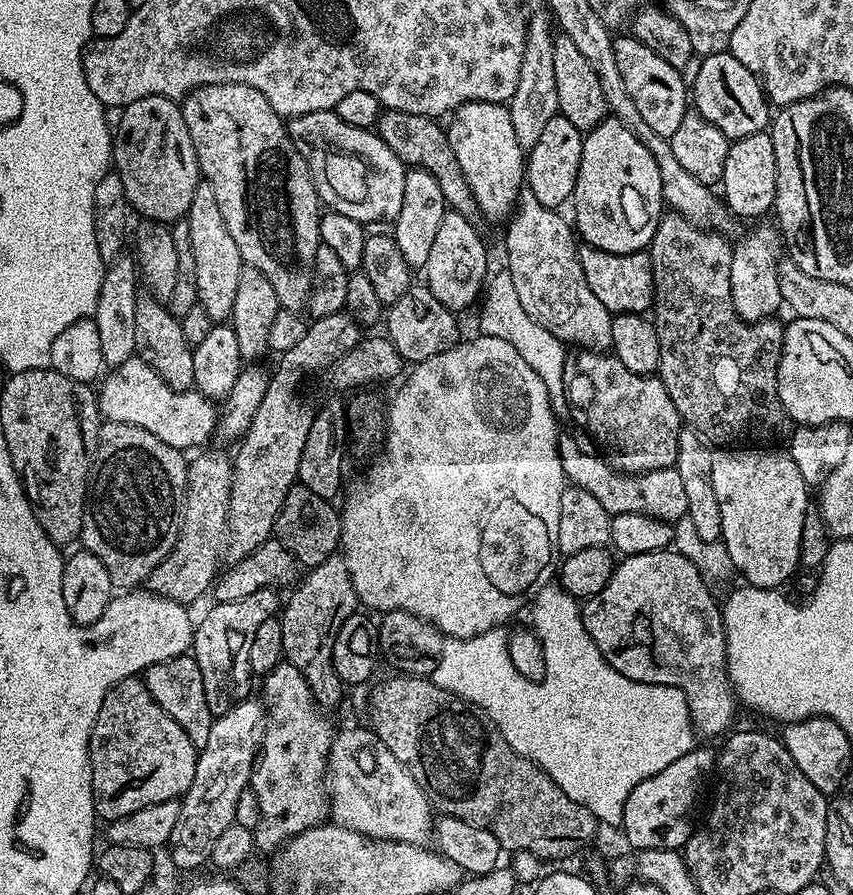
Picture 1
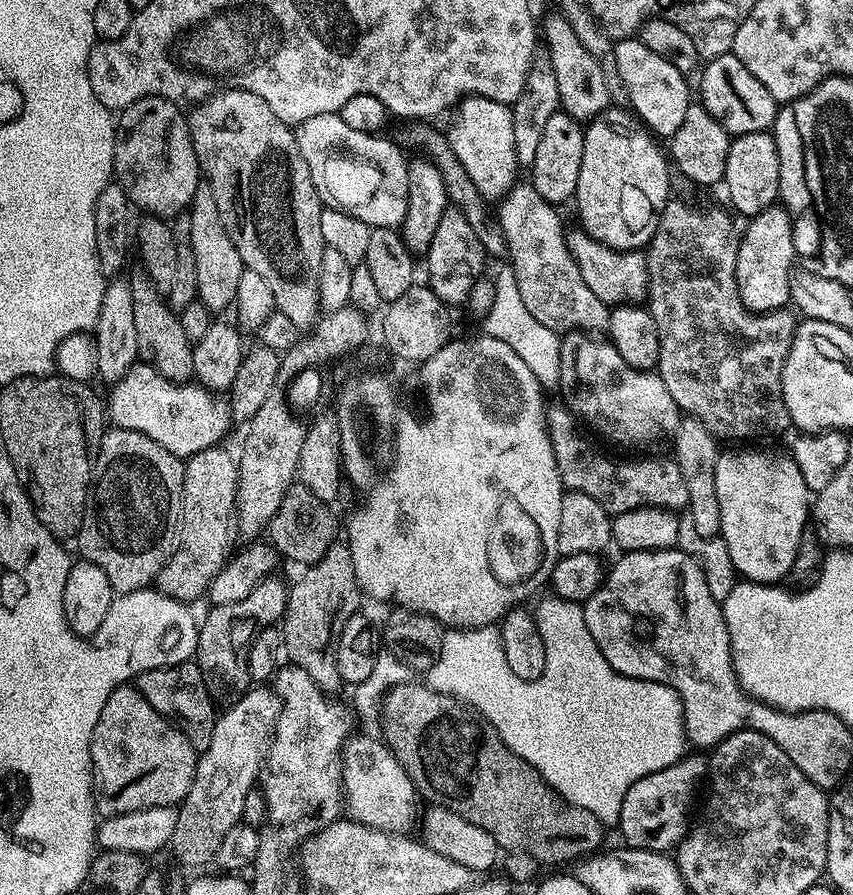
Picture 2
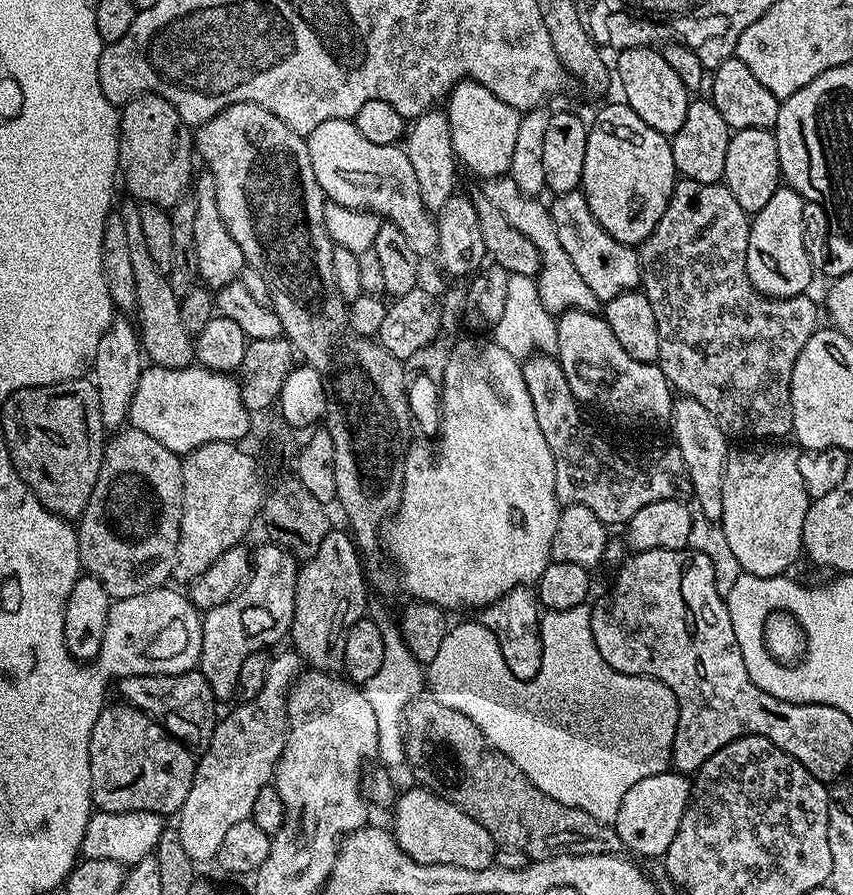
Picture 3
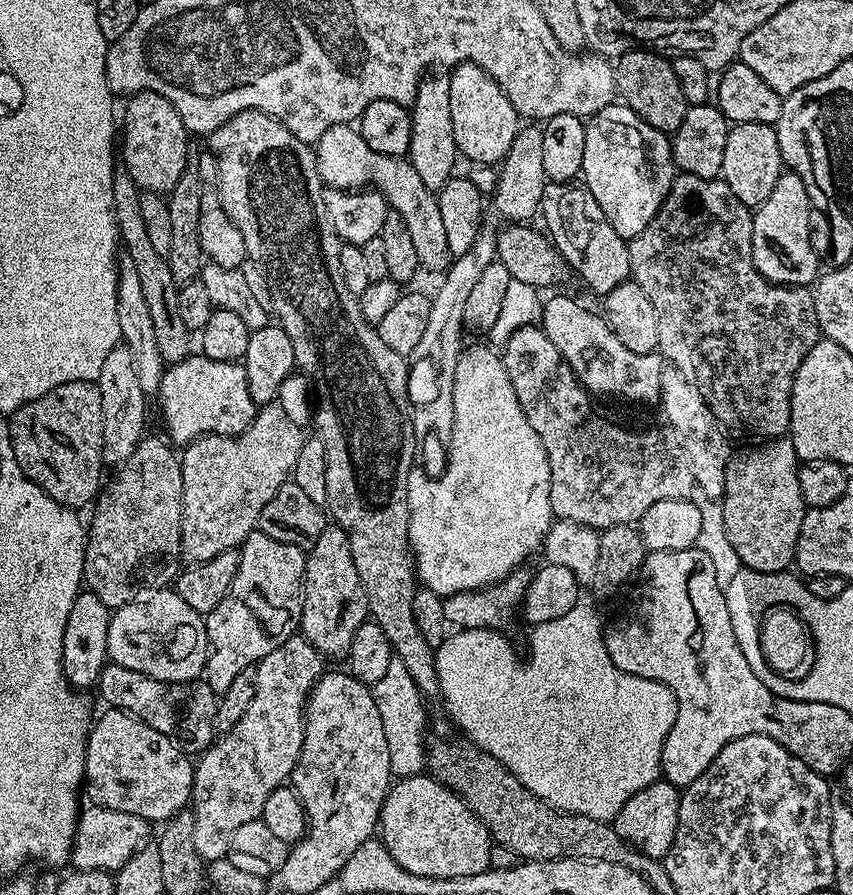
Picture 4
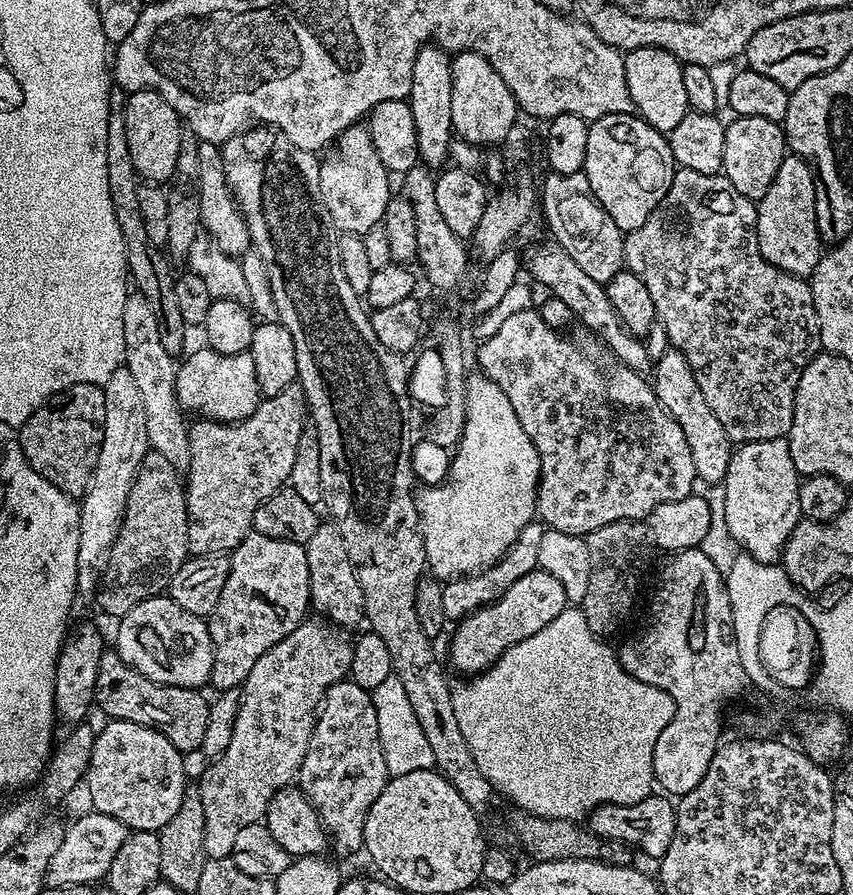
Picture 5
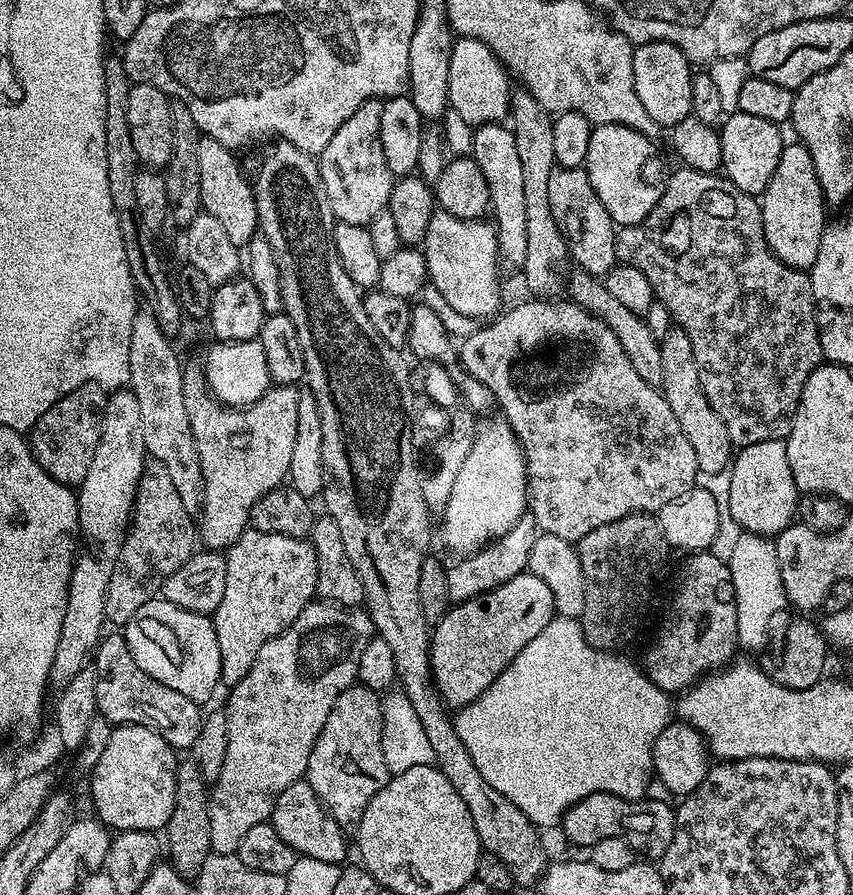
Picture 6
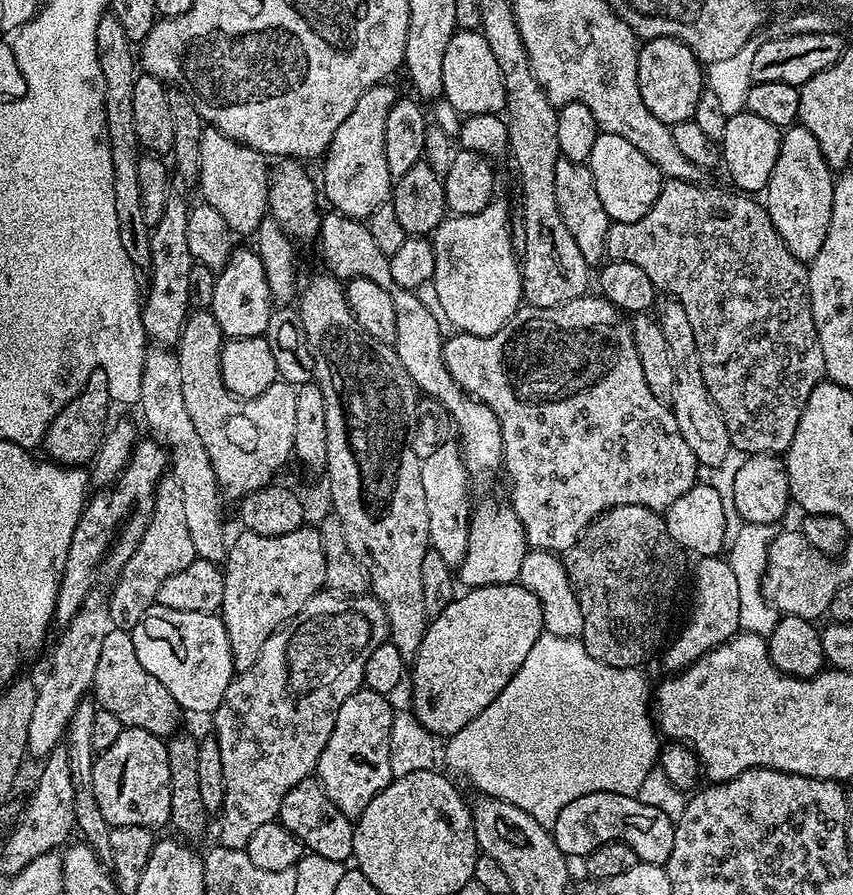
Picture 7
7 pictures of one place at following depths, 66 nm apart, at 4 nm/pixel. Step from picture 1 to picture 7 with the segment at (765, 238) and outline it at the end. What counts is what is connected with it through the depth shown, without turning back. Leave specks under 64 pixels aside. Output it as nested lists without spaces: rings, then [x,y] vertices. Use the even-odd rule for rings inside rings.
[[[793,126],[781,135],[778,162],[774,162],[774,174],[766,189],[766,207],[774,230],[786,242],[786,250],[794,258],[811,262],[826,242],[826,230],[830,230],[830,214],[834,206],[836,180],[834,169],[826,162],[814,134],[802,126]]]

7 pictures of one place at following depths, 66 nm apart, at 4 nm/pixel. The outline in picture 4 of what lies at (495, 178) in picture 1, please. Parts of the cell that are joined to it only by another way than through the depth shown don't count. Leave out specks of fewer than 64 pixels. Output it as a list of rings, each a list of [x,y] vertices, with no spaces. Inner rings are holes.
[[[457,64],[448,76],[450,82],[450,119],[454,122],[457,153],[468,162],[499,165],[510,150],[510,142],[522,131],[522,118],[514,110],[510,98],[482,70],[473,64]]]

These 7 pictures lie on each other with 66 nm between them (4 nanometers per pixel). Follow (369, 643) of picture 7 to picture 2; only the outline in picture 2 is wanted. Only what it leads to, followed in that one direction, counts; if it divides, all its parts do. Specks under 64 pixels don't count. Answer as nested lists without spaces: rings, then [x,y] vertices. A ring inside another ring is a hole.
[[[252,686],[237,704],[227,705],[217,715],[214,734],[210,734],[210,746],[199,753],[192,785],[176,814],[170,852],[186,867],[211,865],[230,826],[243,821],[242,806],[246,806],[246,794],[257,787],[264,758],[276,735],[279,713],[280,698],[275,691],[268,686]]]

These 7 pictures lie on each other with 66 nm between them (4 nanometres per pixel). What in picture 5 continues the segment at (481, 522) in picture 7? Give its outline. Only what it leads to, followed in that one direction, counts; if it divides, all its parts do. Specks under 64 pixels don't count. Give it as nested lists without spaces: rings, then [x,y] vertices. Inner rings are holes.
[[[533,520],[523,528],[522,533],[509,548],[507,555],[498,563],[469,576],[460,576],[458,579],[447,581],[442,592],[442,610],[446,613],[447,621],[459,622],[468,614],[476,612],[477,609],[494,603],[518,578],[522,578],[524,574],[539,567],[538,546],[541,545],[542,534],[545,530],[545,525],[541,521]]]

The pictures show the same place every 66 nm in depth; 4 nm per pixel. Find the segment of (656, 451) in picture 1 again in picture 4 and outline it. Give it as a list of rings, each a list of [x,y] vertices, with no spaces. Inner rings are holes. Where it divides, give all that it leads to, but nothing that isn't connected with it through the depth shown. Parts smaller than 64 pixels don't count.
[[[552,296],[549,300],[547,297],[540,309],[538,324],[546,338],[554,342],[554,350],[562,354],[576,380],[593,397],[613,396],[632,404],[659,405],[662,374],[666,367],[659,351],[634,354],[634,350],[626,350],[601,313],[583,308],[572,296]]]

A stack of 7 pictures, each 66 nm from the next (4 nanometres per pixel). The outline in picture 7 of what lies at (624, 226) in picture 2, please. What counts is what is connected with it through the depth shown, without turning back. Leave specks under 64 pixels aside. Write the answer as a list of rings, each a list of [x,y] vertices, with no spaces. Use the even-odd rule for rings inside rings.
[[[601,131],[586,163],[590,174],[594,174],[594,190],[598,190],[598,198],[606,209],[609,221],[638,222],[638,218],[642,218],[642,214],[654,206],[662,187],[658,166],[654,166],[654,162],[650,162],[650,158],[646,158],[638,146],[626,142],[626,138]]]

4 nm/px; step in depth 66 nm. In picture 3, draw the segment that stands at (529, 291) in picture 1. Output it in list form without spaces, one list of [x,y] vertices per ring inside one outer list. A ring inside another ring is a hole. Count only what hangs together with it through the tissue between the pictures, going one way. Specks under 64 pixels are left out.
[[[488,178],[483,181],[482,191],[502,214],[506,214],[506,222],[534,242],[538,246],[540,255],[540,271],[536,273],[534,279],[538,294],[542,300],[542,306],[546,311],[559,314],[568,312],[571,308],[580,309],[583,312],[596,312],[599,309],[600,301],[590,286],[579,277],[578,270],[574,267],[574,262],[570,262],[570,257],[566,250],[562,250],[562,242],[558,242],[558,230],[554,230],[554,218],[547,203],[543,204],[543,199],[526,196],[520,193],[518,186],[511,178]]]

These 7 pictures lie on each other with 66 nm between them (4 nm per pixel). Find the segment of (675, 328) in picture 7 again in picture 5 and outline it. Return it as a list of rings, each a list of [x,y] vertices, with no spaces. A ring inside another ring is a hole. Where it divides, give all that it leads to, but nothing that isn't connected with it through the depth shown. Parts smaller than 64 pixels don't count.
[[[669,347],[667,351],[655,357],[651,386],[656,391],[660,405],[674,418],[674,422],[678,422],[678,426],[682,426],[682,434],[686,434],[690,455],[694,457],[697,480],[723,485],[726,470],[730,470],[734,442],[728,437],[726,430],[722,430],[722,422],[718,422],[714,410],[710,410],[702,390],[698,390],[698,378],[694,378],[690,362],[686,362],[686,358],[677,348]]]

